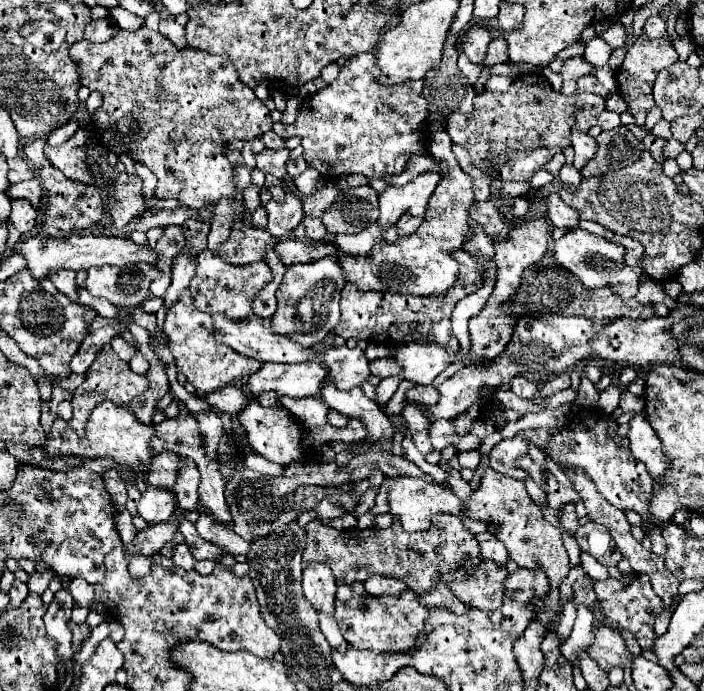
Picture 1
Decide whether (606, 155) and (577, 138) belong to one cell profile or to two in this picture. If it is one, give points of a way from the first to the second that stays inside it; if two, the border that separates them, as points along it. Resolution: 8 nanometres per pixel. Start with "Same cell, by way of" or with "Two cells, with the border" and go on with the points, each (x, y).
Two cells, with the border (579, 170), (583, 169), (584, 165), (587, 165), (587, 162), (591, 161), (592, 157), (596, 154), (598, 146), (595, 139)

